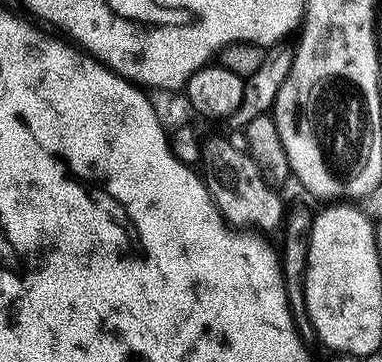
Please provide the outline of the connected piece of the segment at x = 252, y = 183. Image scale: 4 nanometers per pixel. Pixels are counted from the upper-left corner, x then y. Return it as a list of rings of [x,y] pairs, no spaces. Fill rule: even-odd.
[[[225,137],[204,138],[201,146],[199,169],[213,202],[217,204],[217,210],[235,227],[252,227],[257,231],[280,230],[286,202],[281,202],[277,194],[280,192],[269,185],[248,152],[238,149]]]

